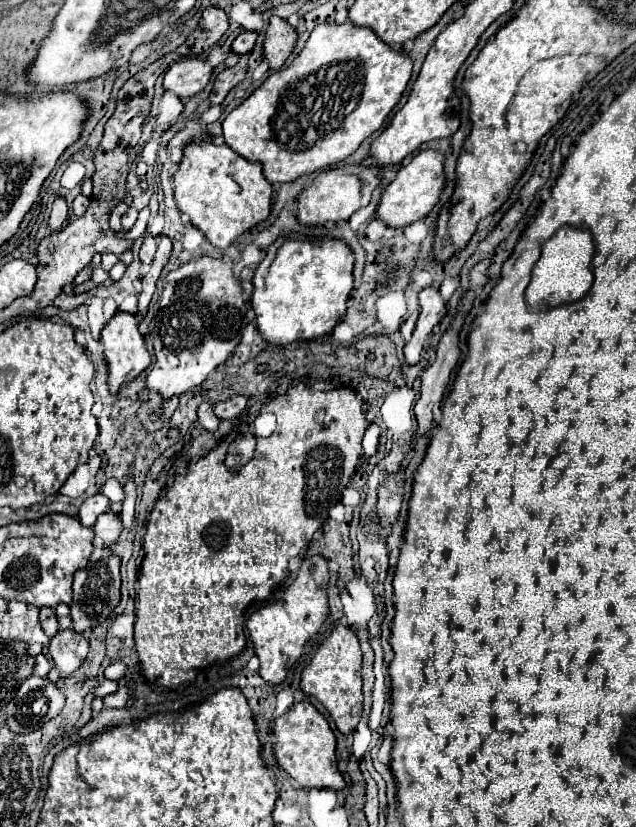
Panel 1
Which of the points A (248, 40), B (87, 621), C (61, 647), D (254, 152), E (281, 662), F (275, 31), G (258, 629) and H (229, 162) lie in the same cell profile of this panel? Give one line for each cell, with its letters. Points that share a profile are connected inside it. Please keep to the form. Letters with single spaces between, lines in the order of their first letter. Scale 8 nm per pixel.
A
B
C
D
E G
F
H

